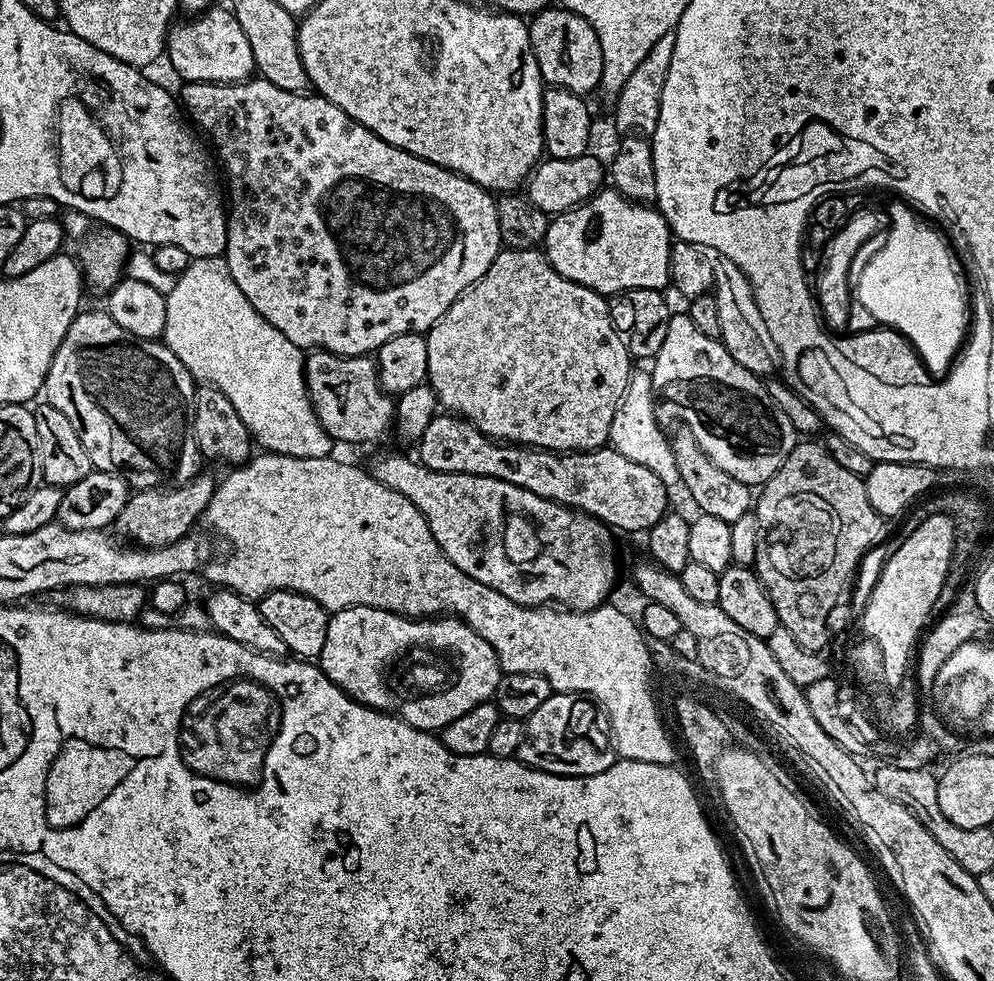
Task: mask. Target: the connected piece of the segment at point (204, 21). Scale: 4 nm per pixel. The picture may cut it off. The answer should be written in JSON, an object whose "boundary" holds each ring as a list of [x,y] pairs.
{"boundary":[[[213,6],[206,12],[201,12],[195,17],[192,24],[171,25],[166,41],[166,60],[172,63],[172,68],[184,82],[214,82],[215,84],[238,84],[242,80],[249,79],[253,75],[256,63],[254,54],[250,54],[250,41],[246,34],[242,34],[242,26],[238,26],[238,18],[227,7]]]}

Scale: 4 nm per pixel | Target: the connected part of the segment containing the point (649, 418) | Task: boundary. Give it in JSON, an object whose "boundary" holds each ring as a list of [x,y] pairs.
{"boundary":[[[629,371],[628,385],[614,410],[614,422],[610,422],[610,434],[608,444],[618,454],[623,454],[630,458],[630,462],[638,462],[638,466],[646,466],[646,470],[651,470],[662,482],[669,486],[680,484],[678,478],[678,465],[674,463],[674,450],[671,439],[660,429],[662,425],[661,417],[656,414],[657,397],[652,390],[652,373]]]}

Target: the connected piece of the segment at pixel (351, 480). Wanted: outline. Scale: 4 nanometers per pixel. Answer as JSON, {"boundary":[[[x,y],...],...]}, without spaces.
{"boundary":[[[261,451],[253,455],[247,464],[242,464],[231,469],[232,472],[223,481],[217,483],[214,494],[206,506],[202,520],[208,523],[232,549],[228,552],[225,560],[213,558],[208,561],[203,569],[202,576],[212,583],[212,586],[228,588],[232,592],[237,592],[246,597],[247,600],[259,601],[266,594],[274,590],[294,590],[298,594],[306,594],[314,598],[330,614],[335,614],[344,608],[354,606],[370,606],[378,610],[396,612],[400,616],[411,616],[413,618],[440,618],[445,614],[455,616],[458,620],[465,620],[469,626],[494,650],[500,659],[500,666],[504,672],[525,672],[526,674],[542,674],[546,682],[550,682],[553,692],[579,692],[582,696],[587,696],[596,701],[603,711],[608,714],[608,721],[612,727],[612,743],[616,745],[617,757],[625,760],[637,760],[638,762],[654,762],[655,764],[671,765],[676,756],[672,749],[672,740],[668,737],[668,732],[664,729],[664,724],[660,721],[660,712],[656,709],[656,700],[652,697],[652,678],[654,679],[654,669],[650,654],[647,652],[647,642],[645,635],[637,621],[632,620],[620,608],[615,608],[612,602],[605,602],[599,608],[591,608],[589,612],[573,612],[565,610],[559,606],[529,606],[527,604],[515,604],[506,598],[506,594],[498,594],[490,586],[482,586],[474,578],[470,578],[434,542],[434,534],[430,534],[430,526],[426,526],[426,518],[414,506],[414,502],[407,500],[402,494],[398,494],[392,488],[387,488],[382,482],[378,482],[367,471],[355,468],[352,464],[343,464],[336,460],[335,455],[323,456],[322,458],[290,458],[286,454],[277,452]]]}

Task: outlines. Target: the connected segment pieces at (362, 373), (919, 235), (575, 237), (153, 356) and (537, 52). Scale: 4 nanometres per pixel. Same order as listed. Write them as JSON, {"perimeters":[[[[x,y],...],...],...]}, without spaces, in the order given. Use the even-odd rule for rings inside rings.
{"perimeters":[[[[312,350],[304,362],[304,381],[318,422],[333,441],[368,444],[380,440],[394,424],[394,400],[380,384],[378,365],[371,355],[335,356],[333,352]]],[[[896,198],[893,199],[893,204],[888,208],[888,216],[892,219],[892,229],[888,232],[888,237],[884,240],[884,245],[869,258],[868,261],[864,264],[864,269],[860,272],[860,277],[855,277],[854,280],[854,300],[855,303],[861,304],[874,319],[877,325],[883,326],[885,329],[896,329],[909,341],[909,343],[916,349],[919,353],[921,360],[923,361],[925,367],[928,370],[928,373],[933,378],[944,378],[947,377],[950,369],[952,368],[954,361],[957,359],[958,353],[961,351],[962,345],[966,340],[966,333],[964,331],[968,328],[968,312],[970,316],[970,302],[968,306],[968,292],[964,289],[964,280],[965,277],[962,275],[962,268],[960,264],[957,263],[957,259],[953,253],[953,249],[950,247],[949,241],[944,240],[931,228],[933,225],[931,223],[919,220],[921,217],[918,215],[917,209],[912,206],[912,204],[905,202],[903,199]]],[[[608,186],[591,196],[585,204],[559,213],[548,225],[542,251],[550,266],[554,266],[554,270],[558,270],[562,278],[570,278],[570,282],[578,282],[590,290],[612,298],[626,290],[667,289],[670,284],[668,271],[673,243],[674,237],[668,223],[655,207],[628,200],[615,188]]],[[[81,310],[70,322],[70,330],[66,330],[66,338],[62,338],[50,362],[42,392],[46,402],[54,410],[62,410],[70,426],[74,426],[74,434],[78,434],[86,454],[90,454],[93,469],[114,472],[120,466],[116,464],[124,464],[122,475],[129,489],[139,490],[185,484],[201,471],[202,457],[192,429],[197,387],[197,381],[167,344],[143,340],[122,330],[106,310]]],[[[549,6],[531,17],[528,33],[532,53],[545,85],[564,88],[575,96],[583,97],[600,88],[600,79],[604,73],[602,46],[598,46],[598,34],[594,26],[586,22],[586,18],[563,6]]]]}

